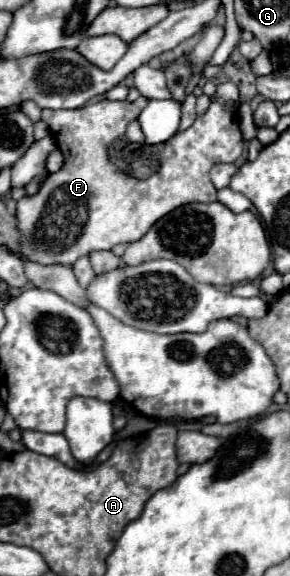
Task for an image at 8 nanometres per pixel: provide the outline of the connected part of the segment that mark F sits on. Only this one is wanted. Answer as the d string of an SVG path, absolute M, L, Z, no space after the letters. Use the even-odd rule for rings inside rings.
M225 81L217 85L217 93L211 99L209 109L195 119L195 123L185 129L177 131L173 137L169 137L163 143L149 145L143 143L139 151L129 151L129 145L123 145L121 149L115 149L113 143L125 139L125 131L129 121L137 119L143 107L147 105L145 97L139 97L137 101L109 101L101 99L95 103L89 103L79 109L43 109L41 121L45 121L51 129L51 133L57 139L59 149L65 155L65 163L57 173L49 173L43 181L43 187L39 189L39 195L25 195L17 201L17 217L19 217L19 231L21 231L21 253L37 263L53 265L73 265L79 257L89 255L93 251L111 249L117 243L131 243L141 239L155 221L159 221L163 215L171 213L175 207L187 205L187 203L211 203L217 201L217 189L213 187L209 179L209 171L215 163L233 163L241 157L245 139L239 129L239 119L235 109L239 107L239 89L235 83ZM135 155L149 157L159 169L153 171L147 179L137 179L133 175L127 175L127 159Z

